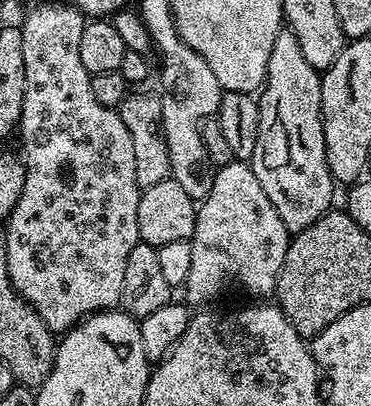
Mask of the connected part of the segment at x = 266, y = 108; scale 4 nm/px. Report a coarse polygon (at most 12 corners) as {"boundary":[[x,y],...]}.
{"boundary":[[275,37],[251,166],[296,233],[334,206],[321,75]]}

